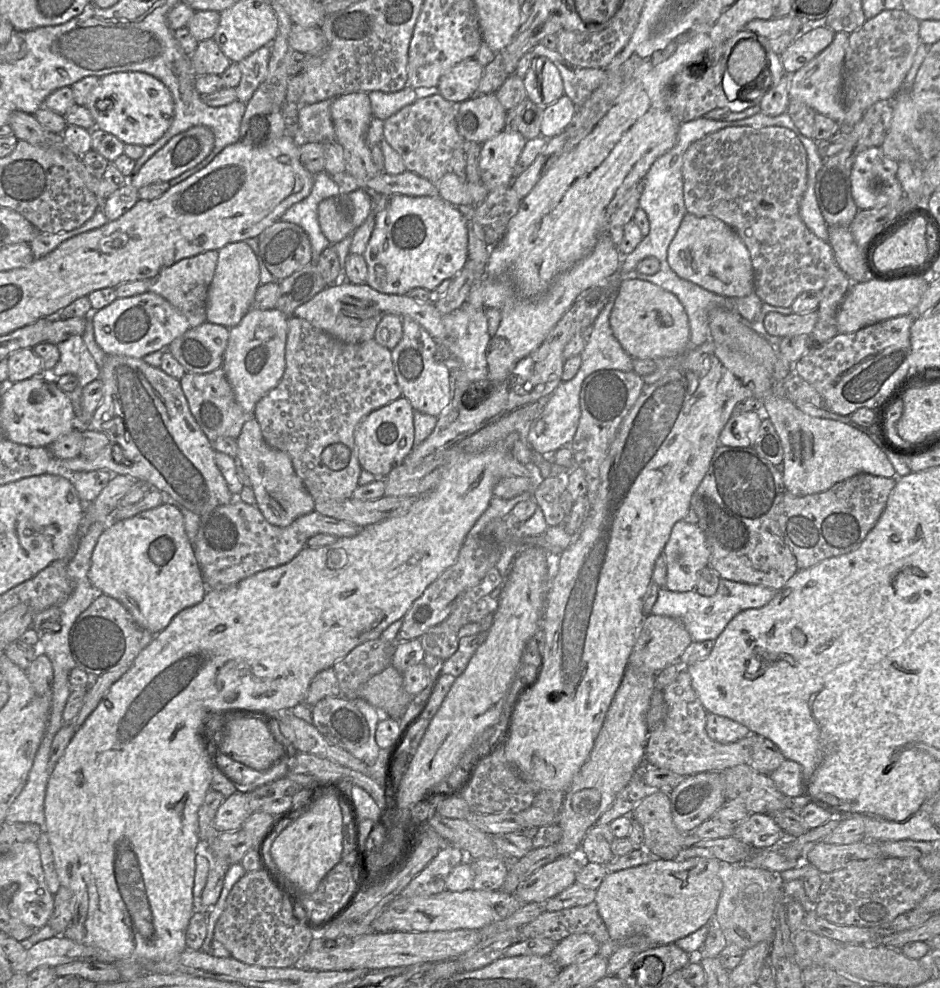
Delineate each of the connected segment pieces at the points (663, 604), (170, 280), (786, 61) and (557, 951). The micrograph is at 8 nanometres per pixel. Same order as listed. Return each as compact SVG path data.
M720 578L717 592L713 596L702 596L696 590L675 592L659 587L658 597L651 614L679 620L685 626L693 642L715 641L735 615L746 609L765 606L775 594L775 590L764 586L734 582L724 578Z
M216 250L181 259L175 264L161 269L156 276L149 279L148 291L162 296L182 313L187 318L190 328L197 327L206 321L208 288L215 273L217 259L218 251Z
M829 27L804 29L793 43L780 55L787 75L803 68L833 41L835 31Z
M587 933L572 934L558 942L549 954L561 968L584 962L597 955L598 942Z

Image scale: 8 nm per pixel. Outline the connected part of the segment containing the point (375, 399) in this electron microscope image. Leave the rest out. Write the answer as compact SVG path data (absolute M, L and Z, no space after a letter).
M288 317L287 341L285 347L285 371L278 385L265 394L256 404L252 416L260 426L260 430L267 444L277 450L289 455L293 469L301 479L303 485L310 493L314 502L341 501L350 499L354 490L358 487L358 479L361 473L361 466L358 461L354 434L358 424L368 414L402 397L401 389L397 383L393 369L391 351L379 345L375 339L360 344L348 344L337 340L324 331L314 327L304 319Z

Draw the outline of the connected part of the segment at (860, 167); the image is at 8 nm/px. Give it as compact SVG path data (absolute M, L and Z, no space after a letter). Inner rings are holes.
M869 147L861 151L855 158L850 185L852 198L859 210L881 208L896 203L903 195L903 189L897 180L898 162L887 157L880 147Z

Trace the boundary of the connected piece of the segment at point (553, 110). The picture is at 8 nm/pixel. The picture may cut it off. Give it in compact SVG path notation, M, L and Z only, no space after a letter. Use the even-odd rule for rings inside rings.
M566 95L544 107L540 121L540 134L547 140L562 133L573 119L577 107Z

